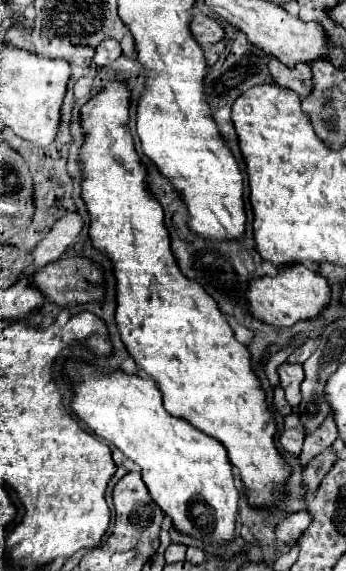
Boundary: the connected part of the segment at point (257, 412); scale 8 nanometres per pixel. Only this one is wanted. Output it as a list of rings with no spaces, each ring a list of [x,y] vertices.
[[[111,81],[95,97],[81,107],[81,127],[85,141],[79,147],[79,169],[83,175],[81,197],[87,205],[91,225],[91,245],[105,253],[113,263],[115,275],[115,321],[129,355],[137,367],[157,381],[163,393],[165,409],[191,421],[203,433],[221,441],[229,453],[231,463],[237,467],[243,487],[247,489],[249,503],[261,505],[281,493],[285,479],[289,477],[289,465],[279,457],[275,447],[275,419],[267,409],[265,391],[251,369],[251,355],[243,343],[233,337],[233,329],[223,319],[215,299],[205,289],[187,279],[177,265],[171,251],[171,237],[165,227],[163,209],[147,185],[147,167],[135,151],[133,137],[129,133],[129,85],[127,81]]]

